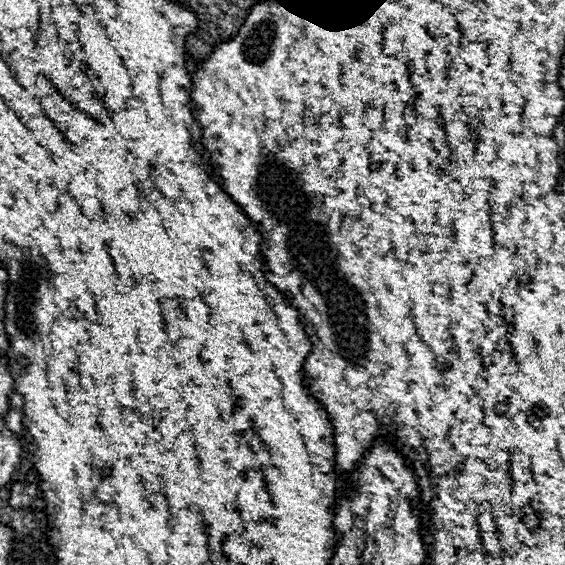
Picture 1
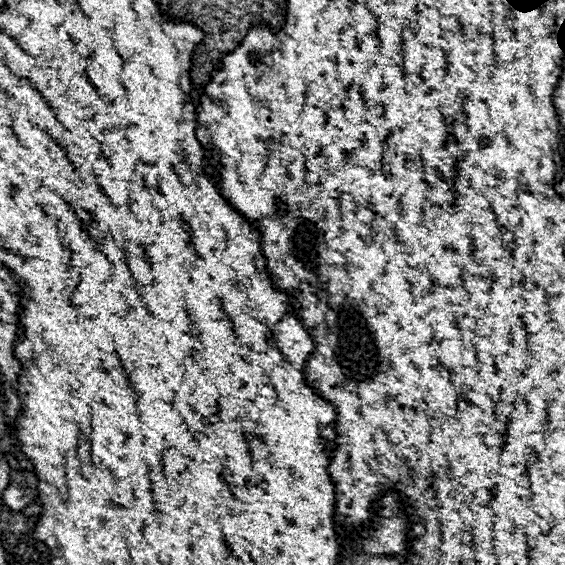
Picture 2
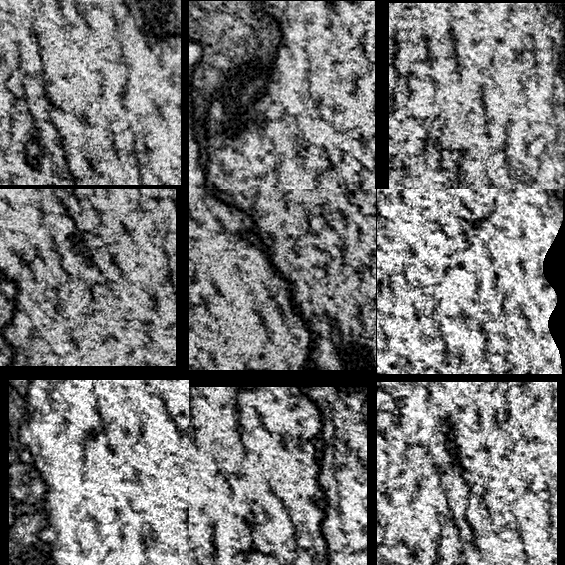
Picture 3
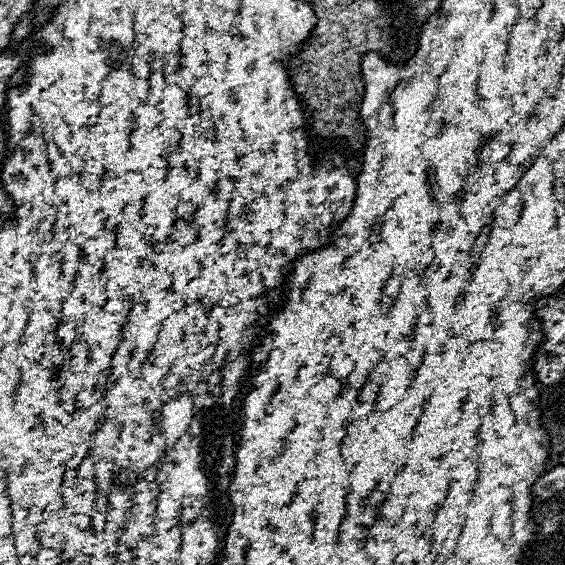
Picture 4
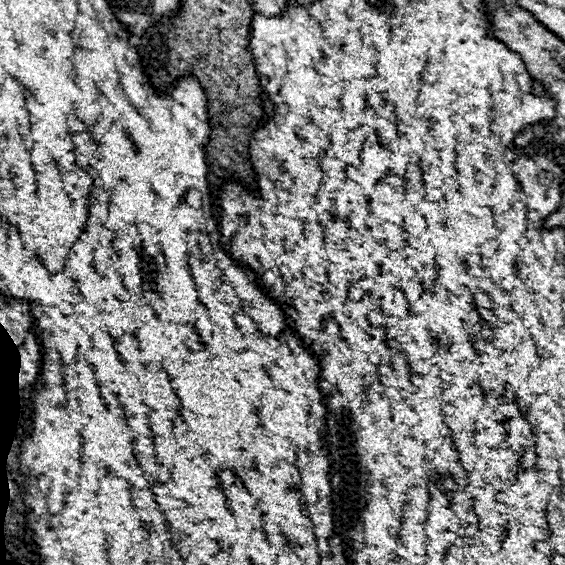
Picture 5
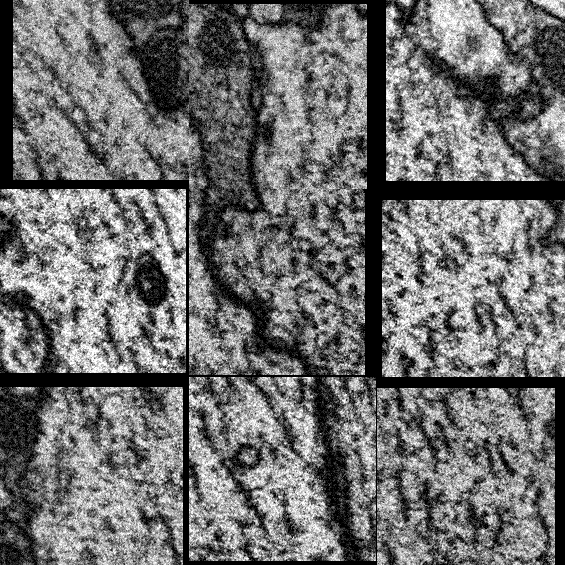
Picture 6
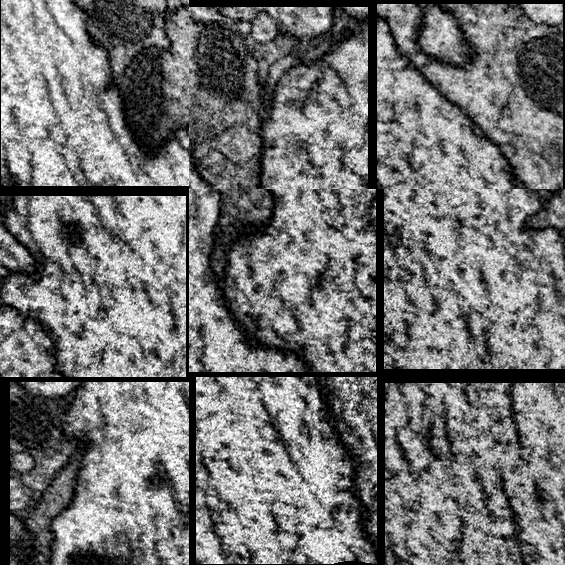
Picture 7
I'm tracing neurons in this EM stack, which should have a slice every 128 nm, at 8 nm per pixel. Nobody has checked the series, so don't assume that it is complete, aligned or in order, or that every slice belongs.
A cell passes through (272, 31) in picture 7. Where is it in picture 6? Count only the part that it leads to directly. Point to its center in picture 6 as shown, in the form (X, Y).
(267, 11)

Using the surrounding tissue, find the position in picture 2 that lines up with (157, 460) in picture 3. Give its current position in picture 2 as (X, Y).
(149, 457)

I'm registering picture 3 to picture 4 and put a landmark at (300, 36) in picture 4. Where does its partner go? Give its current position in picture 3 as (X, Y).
(261, 36)

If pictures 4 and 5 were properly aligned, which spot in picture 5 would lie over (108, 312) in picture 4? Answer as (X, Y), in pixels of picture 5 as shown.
(456, 312)

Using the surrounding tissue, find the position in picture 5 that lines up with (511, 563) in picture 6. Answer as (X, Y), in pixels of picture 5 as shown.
(521, 552)

